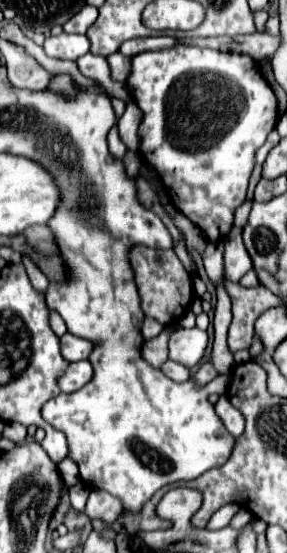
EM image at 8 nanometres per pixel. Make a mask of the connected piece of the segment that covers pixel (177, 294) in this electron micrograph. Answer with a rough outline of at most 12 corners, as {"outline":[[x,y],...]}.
{"outline":[[136,245],[130,263],[144,313],[176,323],[194,299],[172,249]]}

